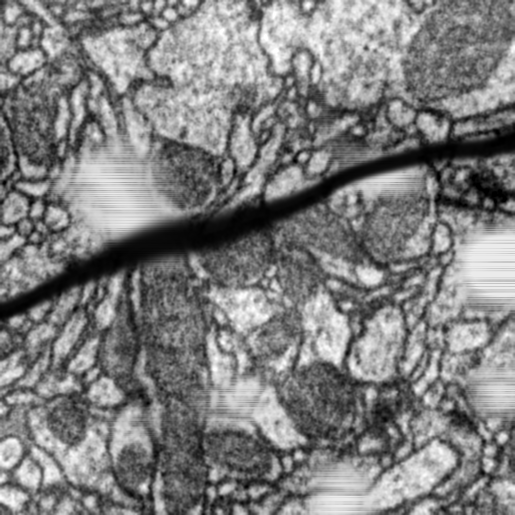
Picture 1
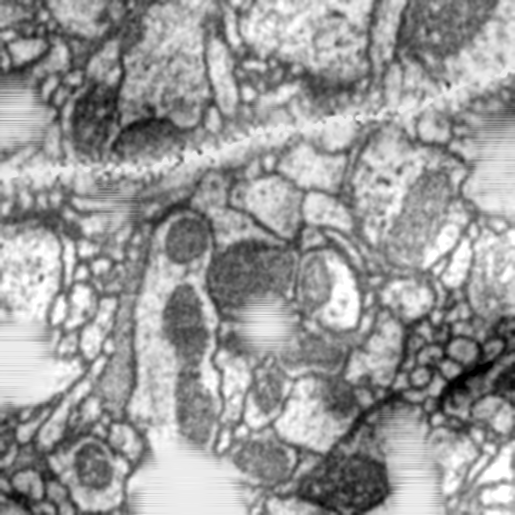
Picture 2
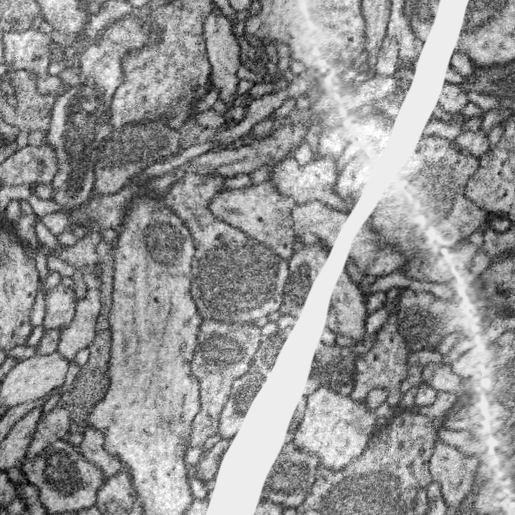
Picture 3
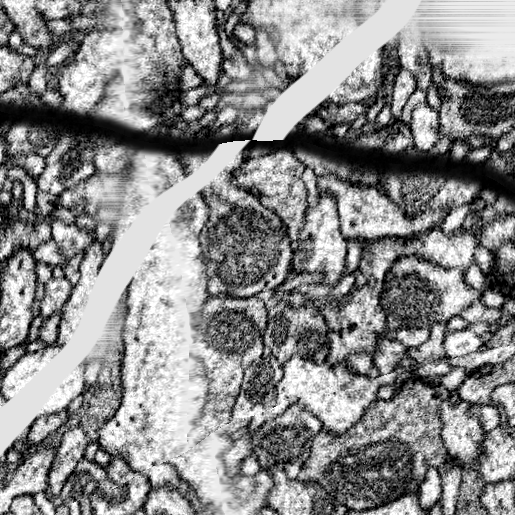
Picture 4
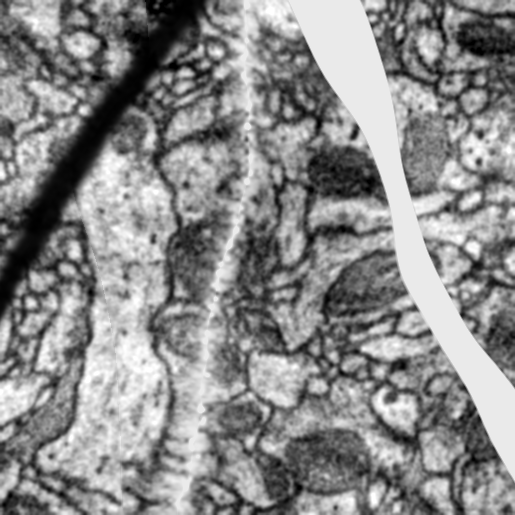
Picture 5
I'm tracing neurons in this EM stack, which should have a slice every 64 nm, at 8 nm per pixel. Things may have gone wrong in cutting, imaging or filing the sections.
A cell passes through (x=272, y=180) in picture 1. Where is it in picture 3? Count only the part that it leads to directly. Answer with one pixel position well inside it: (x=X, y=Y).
(x=318, y=183)

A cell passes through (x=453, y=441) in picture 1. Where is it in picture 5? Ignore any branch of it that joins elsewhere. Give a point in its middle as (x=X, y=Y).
(x=399, y=410)

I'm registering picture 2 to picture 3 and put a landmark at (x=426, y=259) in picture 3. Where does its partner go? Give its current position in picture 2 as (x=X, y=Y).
(x=412, y=243)

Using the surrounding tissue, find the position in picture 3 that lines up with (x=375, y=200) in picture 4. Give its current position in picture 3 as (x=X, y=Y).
(x=383, y=241)

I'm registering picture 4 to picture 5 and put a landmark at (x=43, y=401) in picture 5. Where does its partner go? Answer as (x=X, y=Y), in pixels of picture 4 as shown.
(x=91, y=383)

